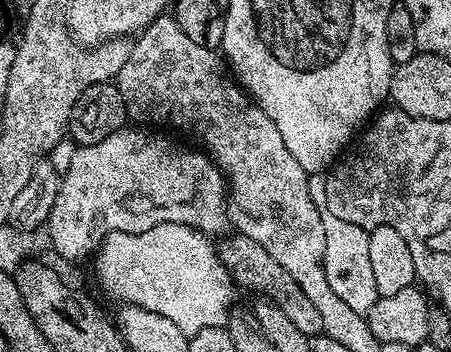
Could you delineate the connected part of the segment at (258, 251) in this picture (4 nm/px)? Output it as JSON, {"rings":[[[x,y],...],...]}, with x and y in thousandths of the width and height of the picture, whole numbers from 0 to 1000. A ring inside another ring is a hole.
{"rings":[[[519,662],[514,673],[501,673],[497,679],[501,688],[481,699],[481,722],[490,730],[499,764],[514,778],[519,804],[528,815],[545,813],[548,821],[563,824],[563,838],[592,844],[612,869],[627,875],[630,892],[654,920],[654,932],[663,932],[663,943],[687,955],[710,952],[716,940],[716,909],[707,901],[707,884],[672,832],[672,818],[663,818],[663,807],[654,807],[654,795],[645,795],[636,761],[627,761],[627,750],[616,750],[592,719],[592,705],[565,693],[565,682],[528,662]]]}

